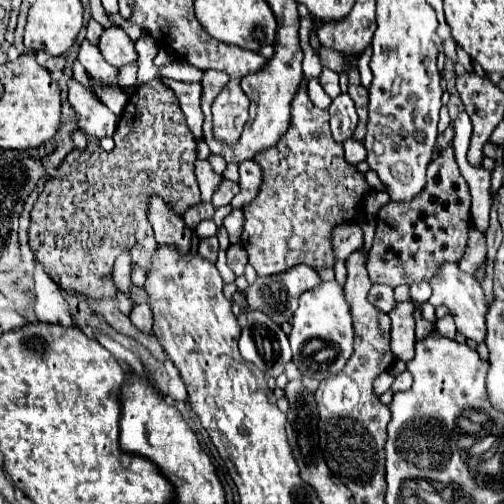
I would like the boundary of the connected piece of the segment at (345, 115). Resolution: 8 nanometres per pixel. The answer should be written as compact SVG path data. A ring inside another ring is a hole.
M341 93L339 97L333 99L331 107L329 107L329 115L331 115L331 133L335 141L345 141L353 135L355 127L357 127L357 113L355 113L355 103L349 97L349 93Z

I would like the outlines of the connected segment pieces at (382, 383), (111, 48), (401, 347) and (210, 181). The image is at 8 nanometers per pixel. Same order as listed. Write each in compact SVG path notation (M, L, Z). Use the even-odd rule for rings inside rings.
M383 373L383 375L381 375L381 377L377 377L377 381L373 383L373 391L377 391L379 395L383 395L385 391L389 391L389 389L391 389L393 381L395 381L395 377L393 377L391 373Z
M117 25L103 31L101 41L99 41L99 51L105 57L105 61L111 63L113 67L125 67L125 65L137 63L137 59L139 59L137 51L135 51L135 43Z
M397 303L389 313L391 317L391 349L397 359L409 361L415 349L415 321L413 321L413 303Z
M197 161L195 163L195 177L197 177L197 183L199 183L199 189L201 189L201 201L211 201L213 193L217 191L219 183L223 181L223 175L217 175L209 161Z

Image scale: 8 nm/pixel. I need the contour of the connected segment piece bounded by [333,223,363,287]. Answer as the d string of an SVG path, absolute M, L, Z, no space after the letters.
M345 223L339 225L333 231L333 249L337 253L337 265L335 265L335 277L337 283L343 287L347 281L347 269L345 269L345 259L361 249L363 245L363 231L357 223Z

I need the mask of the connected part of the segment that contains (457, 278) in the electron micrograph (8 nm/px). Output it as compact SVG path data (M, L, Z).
M449 263L449 265L443 265L441 267L441 277L433 277L433 281L429 281L431 287L433 287L433 295L429 299L429 303L433 307L437 305L447 305L449 307L449 313L453 315L455 319L455 325L457 325L457 331L461 335L465 335L467 339L473 339L475 343L483 343L485 341L485 333L487 329L483 327L485 325L485 315L489 311L489 305L485 301L485 293L481 289L481 285L477 281L473 281L471 275L467 273L461 273L457 269L457 263Z

